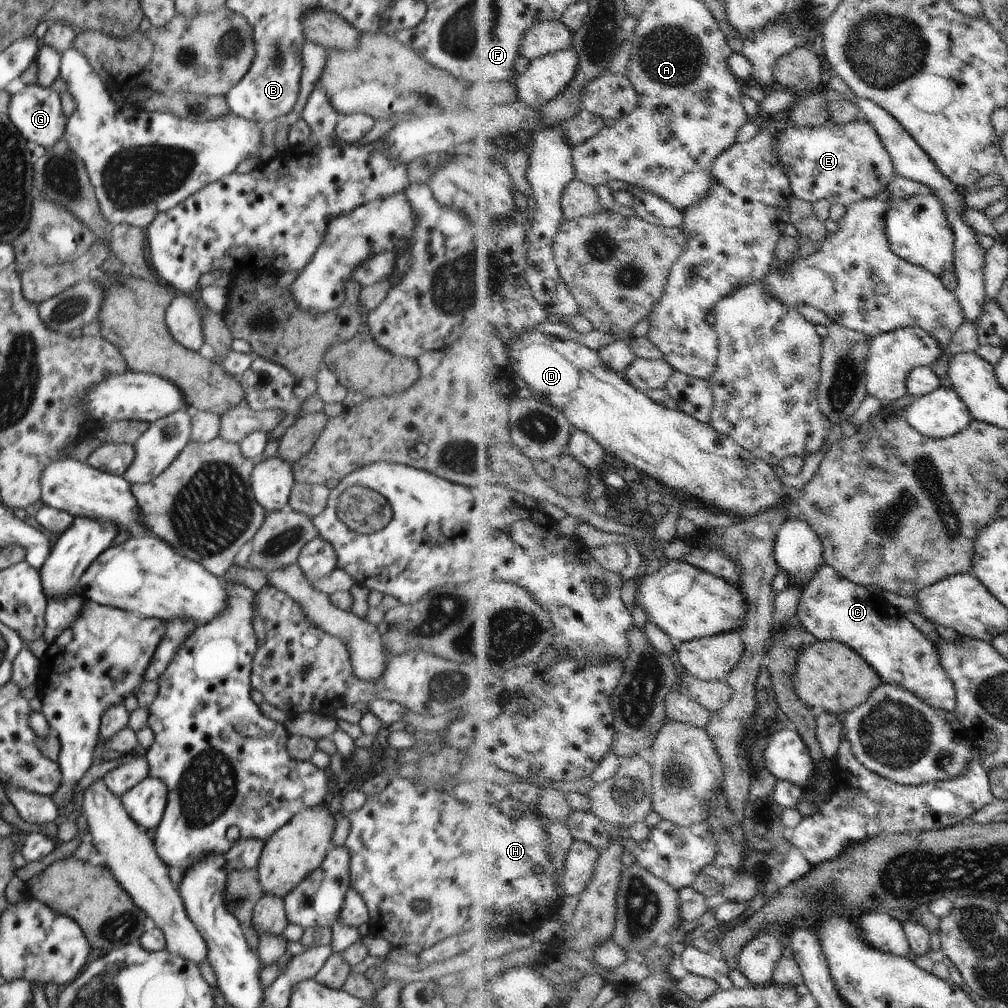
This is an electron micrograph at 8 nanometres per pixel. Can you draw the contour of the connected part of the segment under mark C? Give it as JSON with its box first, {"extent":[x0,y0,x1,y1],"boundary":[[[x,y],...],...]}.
{"extent":[798,563,958,713],"boundary":[[[826,563],[820,574],[808,584],[808,588],[805,588],[799,606],[798,619],[820,641],[840,641],[851,644],[880,673],[886,684],[903,686],[906,690],[918,694],[920,700],[932,705],[932,708],[954,713],[958,703],[955,684],[952,684],[947,669],[940,662],[935,643],[924,636],[920,628],[912,624],[904,615],[904,612],[890,604],[882,594],[875,595],[870,592],[870,587],[848,580],[848,577],[838,572],[834,566]]]}

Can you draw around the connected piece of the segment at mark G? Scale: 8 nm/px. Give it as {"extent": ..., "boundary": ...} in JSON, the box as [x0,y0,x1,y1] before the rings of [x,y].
{"extent":[8,83,67,149],"boundary":[[[34,83],[24,86],[20,92],[11,96],[12,100],[8,109],[10,120],[30,146],[40,145],[45,149],[52,148],[63,139],[67,119],[62,112],[60,94],[56,93],[52,87],[42,88]]]}

